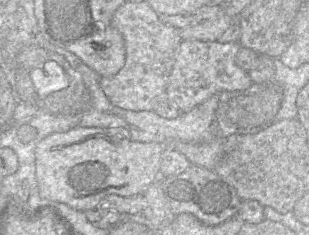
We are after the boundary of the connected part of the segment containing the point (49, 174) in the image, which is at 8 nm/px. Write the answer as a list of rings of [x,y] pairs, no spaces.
[[[77,127],[43,138],[35,148],[38,192],[50,202],[86,211],[110,194],[130,197],[142,194],[160,177],[165,144],[118,140],[98,127]]]

